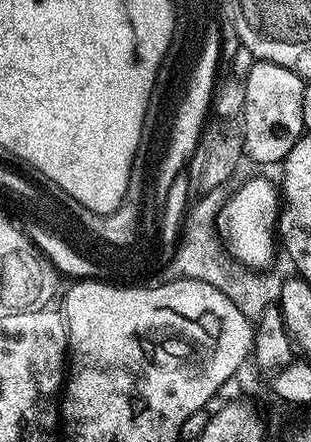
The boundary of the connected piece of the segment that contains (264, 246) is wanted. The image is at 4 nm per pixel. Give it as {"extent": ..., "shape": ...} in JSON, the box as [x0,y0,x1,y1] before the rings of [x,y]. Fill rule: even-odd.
{"extent":[217,176,282,270],"shape":[[[253,176],[232,189],[229,200],[217,215],[217,231],[233,260],[249,270],[265,270],[272,265],[269,263],[273,260],[273,240],[275,244],[282,204],[278,185],[276,188],[265,176]]]}

